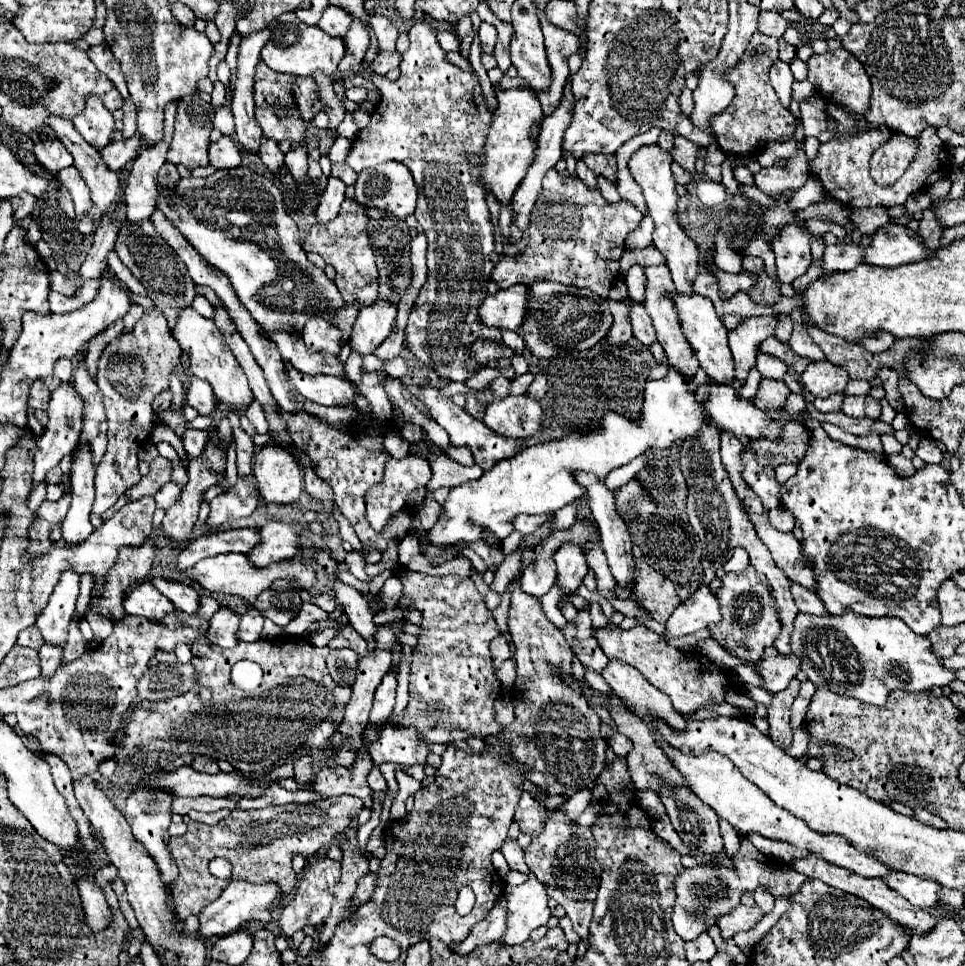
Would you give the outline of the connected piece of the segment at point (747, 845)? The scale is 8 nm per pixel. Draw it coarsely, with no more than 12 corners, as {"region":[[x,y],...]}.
{"region":[[749,840],[725,864],[675,876],[673,928],[685,940],[735,910],[743,894],[775,898],[809,878]]}

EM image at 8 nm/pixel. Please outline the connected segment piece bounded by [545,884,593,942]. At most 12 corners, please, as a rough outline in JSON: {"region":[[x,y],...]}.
{"region":[[559,888],[549,898],[565,908],[573,930],[587,942],[593,902],[569,900]]}

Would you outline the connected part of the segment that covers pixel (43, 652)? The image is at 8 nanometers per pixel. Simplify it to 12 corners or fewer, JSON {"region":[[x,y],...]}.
{"region":[[39,648],[41,674],[51,678],[61,662],[61,648]]}

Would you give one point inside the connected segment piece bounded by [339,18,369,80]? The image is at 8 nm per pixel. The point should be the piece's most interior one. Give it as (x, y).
(357, 40)

